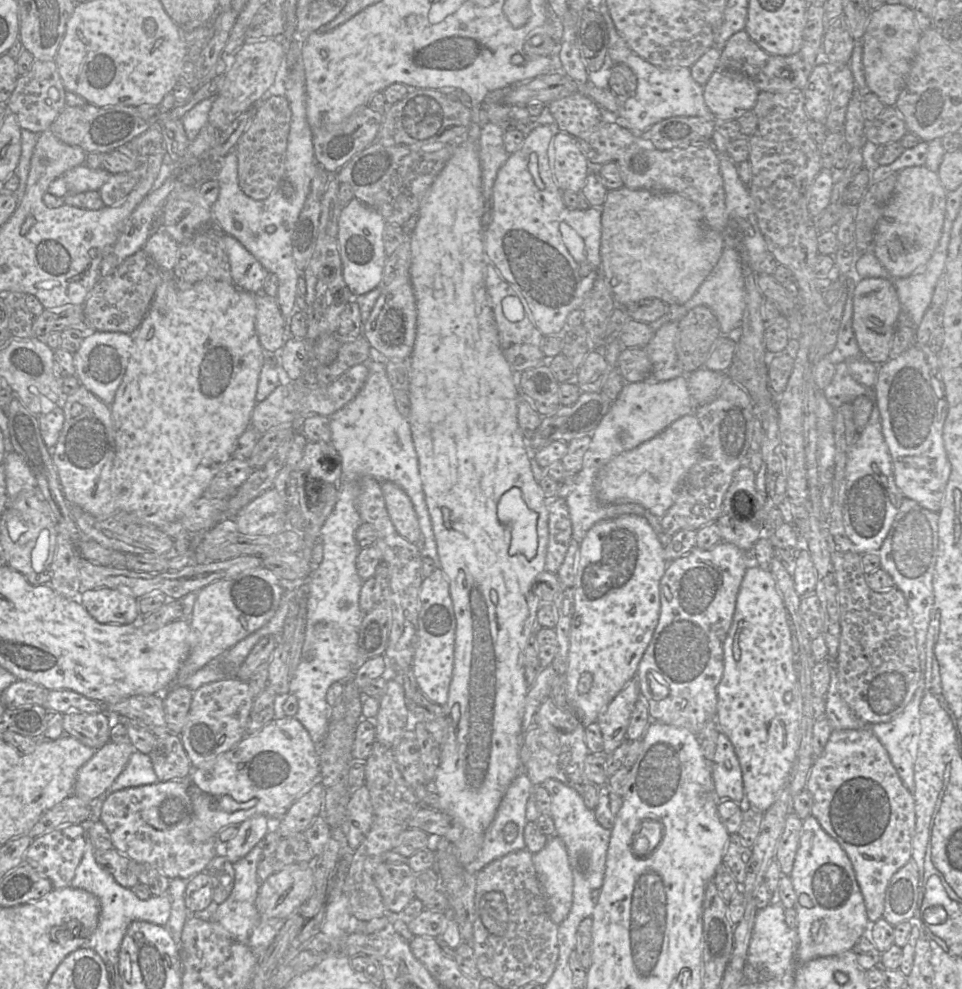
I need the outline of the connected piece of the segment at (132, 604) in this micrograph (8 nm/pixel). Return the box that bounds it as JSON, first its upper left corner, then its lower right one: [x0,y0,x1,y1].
[80,588,141,624]

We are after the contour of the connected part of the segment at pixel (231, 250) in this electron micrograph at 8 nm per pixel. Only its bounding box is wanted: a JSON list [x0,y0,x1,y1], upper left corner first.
[224,234,268,294]

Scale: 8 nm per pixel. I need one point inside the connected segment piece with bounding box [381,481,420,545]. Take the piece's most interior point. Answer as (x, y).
(399, 506)

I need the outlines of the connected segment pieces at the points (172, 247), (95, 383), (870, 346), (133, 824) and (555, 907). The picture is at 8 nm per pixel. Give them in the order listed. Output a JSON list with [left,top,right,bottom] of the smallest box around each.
[[143,228,180,273],[74,332,134,405],[853,278,901,365],[100,778,222,881],[533,834,573,925]]

